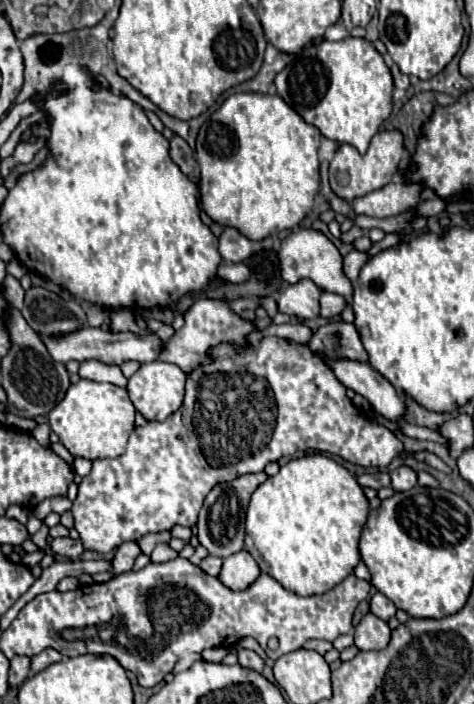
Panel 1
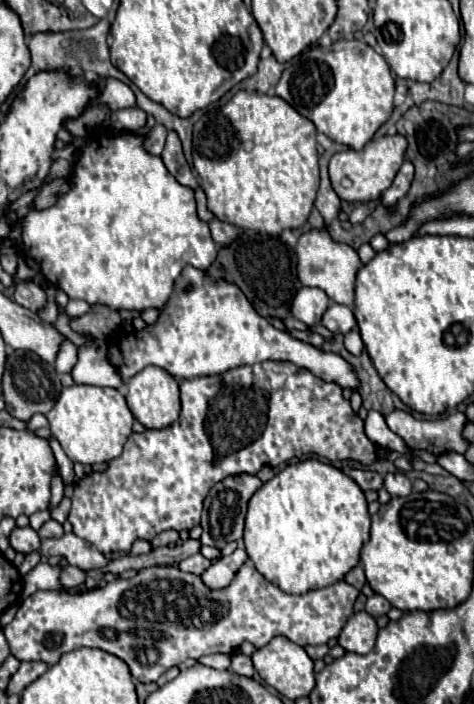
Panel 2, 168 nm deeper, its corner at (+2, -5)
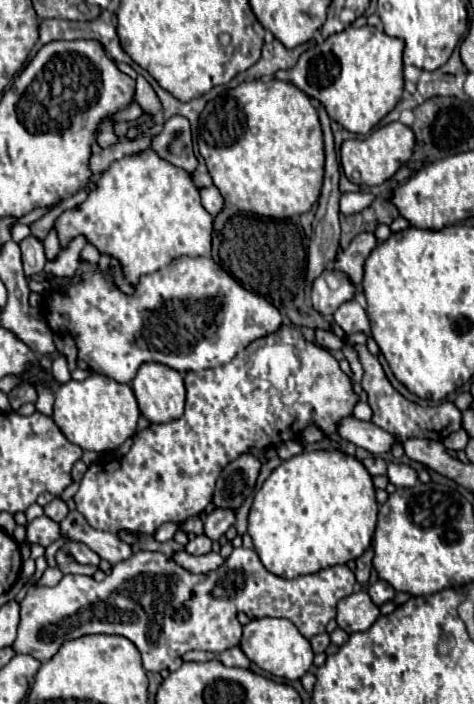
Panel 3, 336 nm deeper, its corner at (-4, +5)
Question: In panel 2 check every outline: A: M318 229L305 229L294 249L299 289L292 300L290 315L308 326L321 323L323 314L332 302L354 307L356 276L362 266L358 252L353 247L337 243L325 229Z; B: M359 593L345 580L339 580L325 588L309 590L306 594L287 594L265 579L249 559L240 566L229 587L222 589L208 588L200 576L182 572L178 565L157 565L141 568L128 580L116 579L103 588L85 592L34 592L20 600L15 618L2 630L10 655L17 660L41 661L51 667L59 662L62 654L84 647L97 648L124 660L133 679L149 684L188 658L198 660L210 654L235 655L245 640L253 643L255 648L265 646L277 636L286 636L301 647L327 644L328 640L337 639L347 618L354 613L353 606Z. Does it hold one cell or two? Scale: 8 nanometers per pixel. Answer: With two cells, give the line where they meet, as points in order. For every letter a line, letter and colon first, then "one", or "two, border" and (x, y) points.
A: two, border (299, 286), (319, 287), (332, 301)
B: one

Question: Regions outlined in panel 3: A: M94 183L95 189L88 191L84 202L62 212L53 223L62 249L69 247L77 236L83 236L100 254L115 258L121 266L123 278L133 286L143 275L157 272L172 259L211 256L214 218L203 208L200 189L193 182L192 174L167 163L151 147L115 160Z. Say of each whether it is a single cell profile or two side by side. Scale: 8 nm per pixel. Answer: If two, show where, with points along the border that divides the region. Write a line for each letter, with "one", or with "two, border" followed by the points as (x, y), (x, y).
A: one

